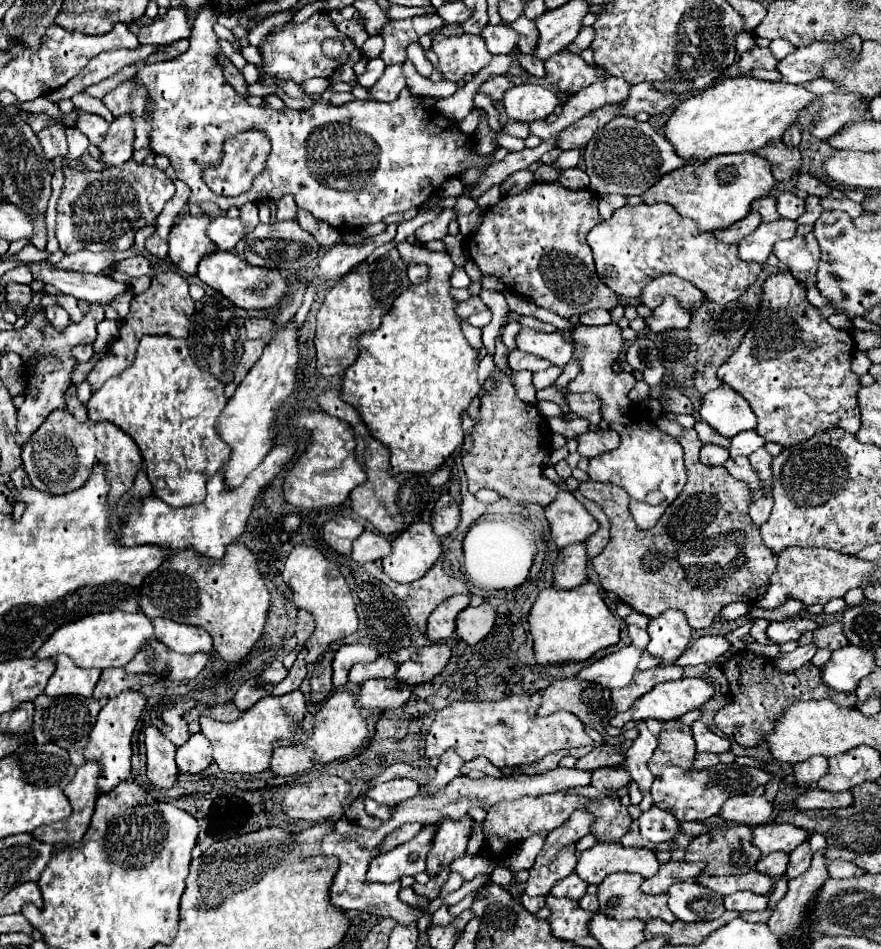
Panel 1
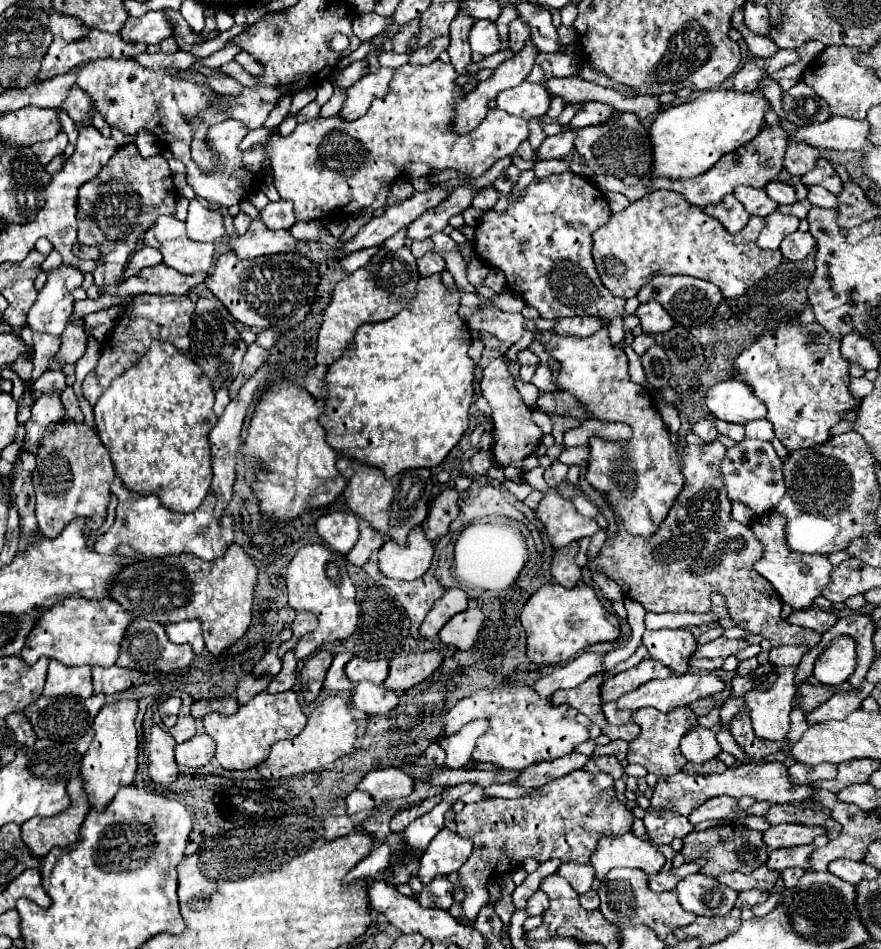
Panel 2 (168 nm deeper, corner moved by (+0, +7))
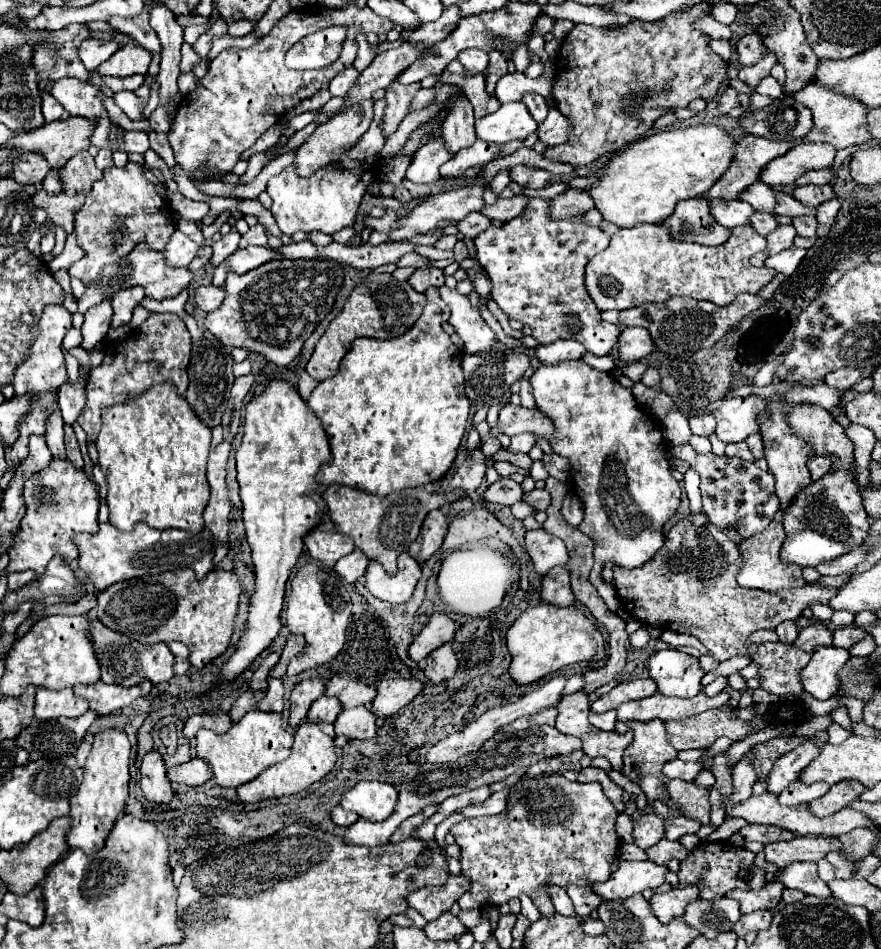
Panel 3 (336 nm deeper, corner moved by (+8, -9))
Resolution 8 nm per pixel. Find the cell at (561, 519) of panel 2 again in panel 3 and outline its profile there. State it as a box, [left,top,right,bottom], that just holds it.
[526,528,568,576]

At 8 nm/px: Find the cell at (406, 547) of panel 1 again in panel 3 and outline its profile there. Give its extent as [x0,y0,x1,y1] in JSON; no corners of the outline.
[364,552,420,604]

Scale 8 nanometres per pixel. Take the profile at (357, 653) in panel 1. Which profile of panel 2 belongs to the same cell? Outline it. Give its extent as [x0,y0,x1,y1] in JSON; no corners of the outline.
[324,652,354,692]

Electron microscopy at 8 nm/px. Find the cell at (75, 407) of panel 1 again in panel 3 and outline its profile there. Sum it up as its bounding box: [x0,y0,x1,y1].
[64,424,84,468]

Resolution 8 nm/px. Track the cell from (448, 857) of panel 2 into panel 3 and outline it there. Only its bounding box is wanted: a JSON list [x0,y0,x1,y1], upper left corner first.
[408,874,470,920]

